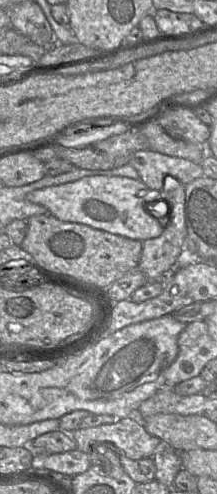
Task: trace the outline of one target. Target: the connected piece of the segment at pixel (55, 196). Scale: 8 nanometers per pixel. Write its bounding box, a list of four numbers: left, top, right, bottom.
[27,175,165,242]

